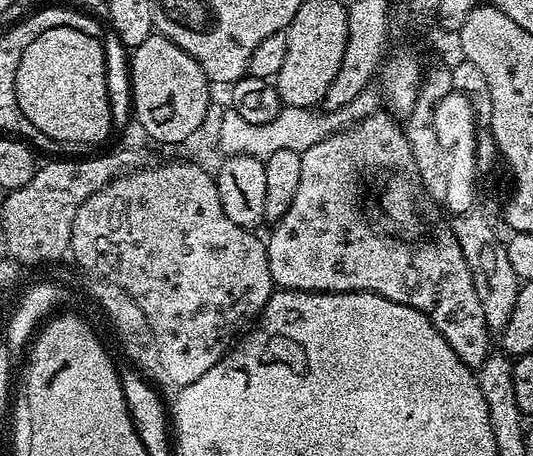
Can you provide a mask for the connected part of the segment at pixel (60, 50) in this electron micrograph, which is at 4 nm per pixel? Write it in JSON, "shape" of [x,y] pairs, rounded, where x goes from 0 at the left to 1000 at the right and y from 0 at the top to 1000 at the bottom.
{"shape":[[[103,59],[64,81],[64,92],[41,116],[41,134],[34,143],[30,202],[34,230],[41,230],[41,248],[56,257],[64,283],[79,283],[79,292],[109,318],[188,314],[203,294],[212,294],[203,219],[203,147],[195,138],[193,92],[182,79],[165,77],[143,59]]]}

